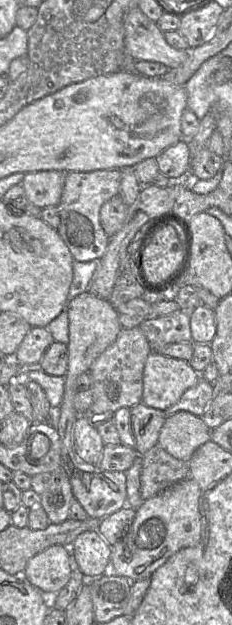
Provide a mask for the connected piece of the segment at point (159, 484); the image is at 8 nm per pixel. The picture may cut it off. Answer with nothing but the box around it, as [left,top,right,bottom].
[140,445,189,501]

